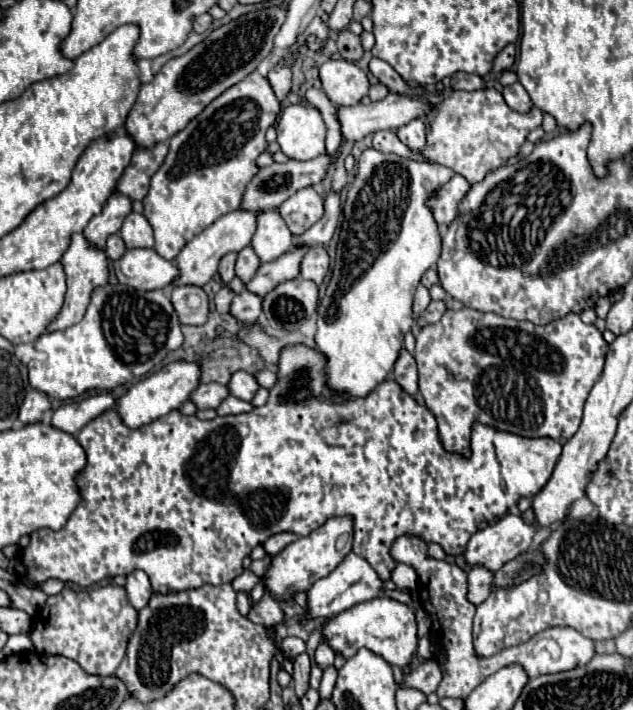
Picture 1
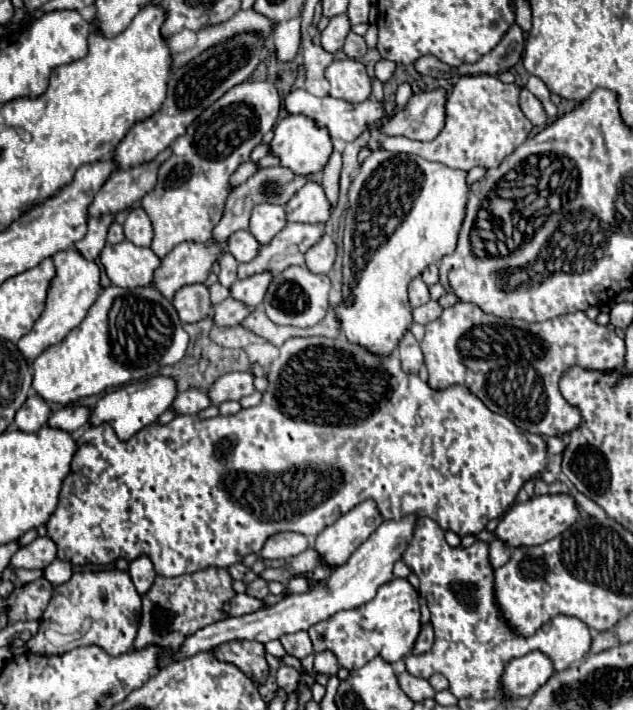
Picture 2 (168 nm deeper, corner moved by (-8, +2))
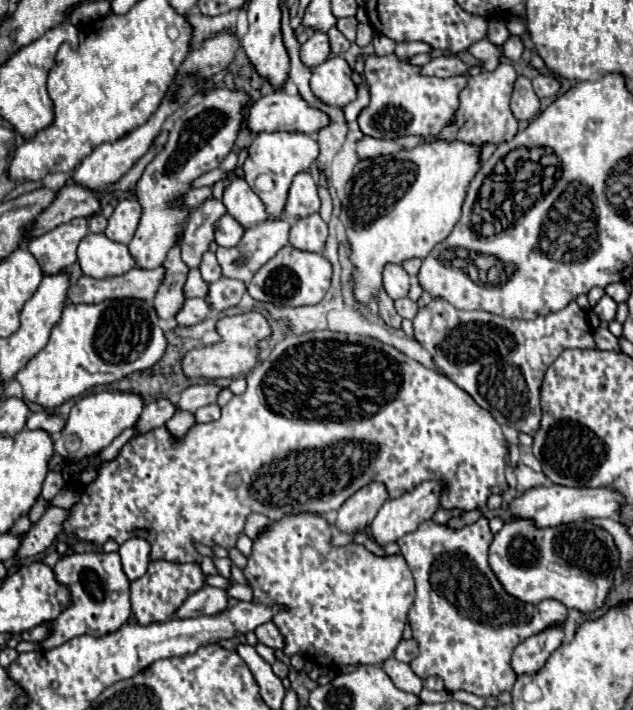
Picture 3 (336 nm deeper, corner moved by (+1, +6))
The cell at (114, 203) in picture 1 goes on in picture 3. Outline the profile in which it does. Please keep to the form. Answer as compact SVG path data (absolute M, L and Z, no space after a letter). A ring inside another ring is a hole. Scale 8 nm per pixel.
M74 218L60 224L52 232L28 242L30 254L36 258L44 274L58 274L76 262L78 242L88 234L86 218Z

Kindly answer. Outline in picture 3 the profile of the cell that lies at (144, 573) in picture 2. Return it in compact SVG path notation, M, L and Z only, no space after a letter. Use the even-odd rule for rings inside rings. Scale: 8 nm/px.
M130 538L126 544L120 546L120 556L122 556L122 566L128 576L128 580L136 580L146 574L148 562L150 562L150 544L142 538Z

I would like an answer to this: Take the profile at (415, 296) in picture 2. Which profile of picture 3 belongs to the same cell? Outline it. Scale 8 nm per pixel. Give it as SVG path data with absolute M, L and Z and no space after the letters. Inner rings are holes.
M386 264L382 270L382 286L392 300L404 298L410 288L410 276L398 264Z

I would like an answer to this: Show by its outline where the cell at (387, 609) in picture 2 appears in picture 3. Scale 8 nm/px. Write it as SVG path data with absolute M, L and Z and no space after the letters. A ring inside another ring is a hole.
M310 512L270 522L264 532L254 538L252 554L242 570L254 592L252 602L282 604L286 608L286 612L278 612L272 620L286 640L286 648L282 650L286 656L300 654L312 664L326 668L348 664L380 666L394 654L408 622L408 610L414 602L412 572L402 554L376 556L356 542L332 546L332 528L334 526L326 516L310 516Z

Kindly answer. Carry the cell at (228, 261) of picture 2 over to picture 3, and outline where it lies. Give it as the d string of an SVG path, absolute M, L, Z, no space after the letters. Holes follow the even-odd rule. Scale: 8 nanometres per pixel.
M206 252L206 254L202 256L202 262L200 262L200 274L202 274L202 278L204 278L208 284L214 282L214 280L218 280L218 278L222 276L220 264L218 264L218 260L216 260L216 256L214 256L212 252Z

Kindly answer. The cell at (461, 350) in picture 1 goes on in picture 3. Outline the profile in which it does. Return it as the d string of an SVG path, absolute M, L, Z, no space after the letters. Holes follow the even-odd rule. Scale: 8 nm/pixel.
M434 298L422 308L414 322L416 340L432 354L438 368L462 390L466 390L482 408L486 408L502 426L510 426L518 432L534 434L540 424L540 384L546 368L566 348L596 348L592 330L586 322L586 312L570 302L564 310L540 316L536 320L512 320L482 310L458 310L442 298Z

